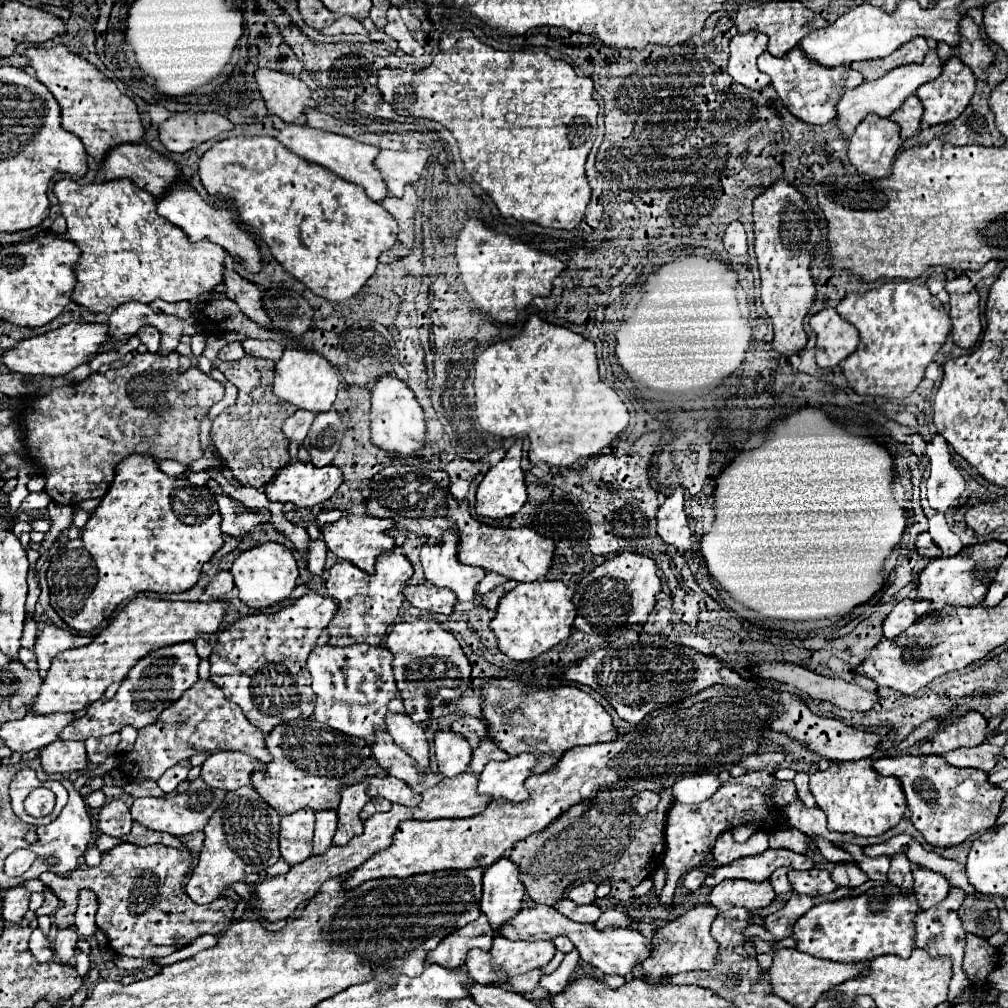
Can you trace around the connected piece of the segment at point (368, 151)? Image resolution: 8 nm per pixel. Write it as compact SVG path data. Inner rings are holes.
M288 124L284 130L280 130L276 134L276 138L292 152L296 152L298 156L306 158L308 162L314 162L318 166L328 168L330 172L338 174L340 178L358 184L366 190L366 194L374 200L374 202L382 202L384 196L388 196L388 188L384 184L384 178L380 176L380 170L374 166L376 156L380 154L380 148L376 146L368 146L362 142L356 142L352 138L340 136L340 134L332 134L332 132L324 132L324 130L316 130L310 126L298 126L298 124Z

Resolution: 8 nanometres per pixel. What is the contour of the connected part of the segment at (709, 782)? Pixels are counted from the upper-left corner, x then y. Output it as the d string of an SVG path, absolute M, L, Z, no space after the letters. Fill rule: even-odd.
M716 772L684 776L674 784L674 798L684 804L700 804L700 800L708 800L722 786Z

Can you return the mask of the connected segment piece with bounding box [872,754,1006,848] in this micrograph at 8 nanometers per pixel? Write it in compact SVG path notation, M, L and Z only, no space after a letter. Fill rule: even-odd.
M936 754L882 756L874 760L872 768L876 772L888 772L888 776L898 778L912 812L910 820L930 846L958 846L972 834L996 828L996 818L1000 814L1000 804L1006 792L998 786L992 786L982 770L952 768L942 756Z

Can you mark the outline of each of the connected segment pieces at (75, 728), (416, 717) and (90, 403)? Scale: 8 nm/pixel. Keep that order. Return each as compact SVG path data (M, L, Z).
M192 642L172 644L168 648L148 652L148 656L144 656L144 660L138 660L136 666L122 680L114 698L90 704L82 718L74 720L72 724L68 724L68 728L64 728L64 732L60 732L60 738L88 740L90 736L106 736L112 732L120 732L124 726L144 728L148 724L154 724L160 712L174 704L198 680L198 662L200 658Z
M420 618L416 622L400 622L392 626L386 646L394 654L392 666L396 682L400 682L398 690L404 700L404 708L416 724L456 712L460 696L470 686L472 666L450 632L442 630L442 626L432 620Z
M150 352L136 354L132 362L122 368L110 368L106 374L94 372L78 384L52 388L40 398L36 398L36 394L42 394L42 390L36 392L32 382L26 380L26 388L30 390L32 400L26 402L22 414L18 416L18 422L20 426L24 422L26 454L34 462L40 462L40 466L44 468L44 490L56 504L78 506L88 498L102 498L114 480L118 462L130 454L150 454L158 460L172 458L182 464L190 464L202 458L198 438L200 420L208 414L214 402L224 398L224 386L202 374L198 368L190 368L188 372L180 374L178 360L180 356L176 352L168 356Z

